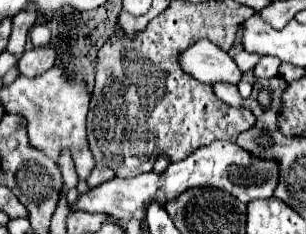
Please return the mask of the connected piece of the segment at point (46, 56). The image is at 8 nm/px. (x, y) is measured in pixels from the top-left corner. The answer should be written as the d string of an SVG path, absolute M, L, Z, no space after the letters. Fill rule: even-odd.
M36 47L30 49L22 55L20 59L20 75L26 77L36 77L40 73L44 73L46 69L50 69L56 61L56 47Z

